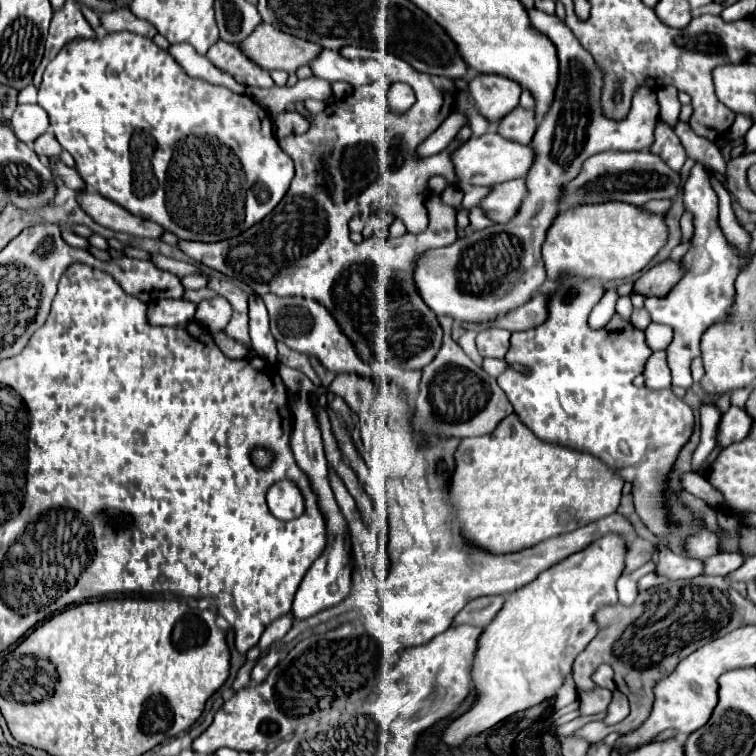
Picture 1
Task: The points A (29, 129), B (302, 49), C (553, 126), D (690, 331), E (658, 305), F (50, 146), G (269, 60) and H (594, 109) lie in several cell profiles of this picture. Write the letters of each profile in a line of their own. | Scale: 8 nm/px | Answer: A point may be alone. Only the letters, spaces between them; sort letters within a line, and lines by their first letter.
A
B G
C H
D E
F

